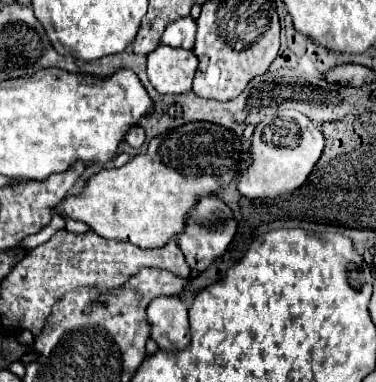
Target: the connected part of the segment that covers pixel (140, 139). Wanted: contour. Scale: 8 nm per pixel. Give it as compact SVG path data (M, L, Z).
M132 127L130 131L128 131L128 135L124 137L126 139L126 143L130 145L130 147L142 147L142 143L144 143L144 129L142 127Z

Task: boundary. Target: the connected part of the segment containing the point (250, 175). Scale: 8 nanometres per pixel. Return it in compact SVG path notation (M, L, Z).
M294 109L280 111L278 115L260 121L252 135L252 165L242 173L238 191L248 199L272 199L298 189L324 151L324 135L304 113Z

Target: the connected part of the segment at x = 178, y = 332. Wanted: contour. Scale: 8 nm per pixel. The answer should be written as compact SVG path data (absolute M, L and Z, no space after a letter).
M156 297L148 309L150 339L158 349L176 353L190 343L188 329L188 305L178 297Z

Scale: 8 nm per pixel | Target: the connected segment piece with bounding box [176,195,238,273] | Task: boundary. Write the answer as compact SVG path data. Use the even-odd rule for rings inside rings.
M216 195L202 197L198 201L196 209L190 215L190 223L188 223L186 233L176 237L176 243L184 251L188 265L196 273L202 273L202 271L206 271L214 263L214 259L218 259L226 251L226 247L230 245L232 237L236 235L236 227L238 227L238 223L234 219L234 213L230 211L230 207L222 199L218 199Z

